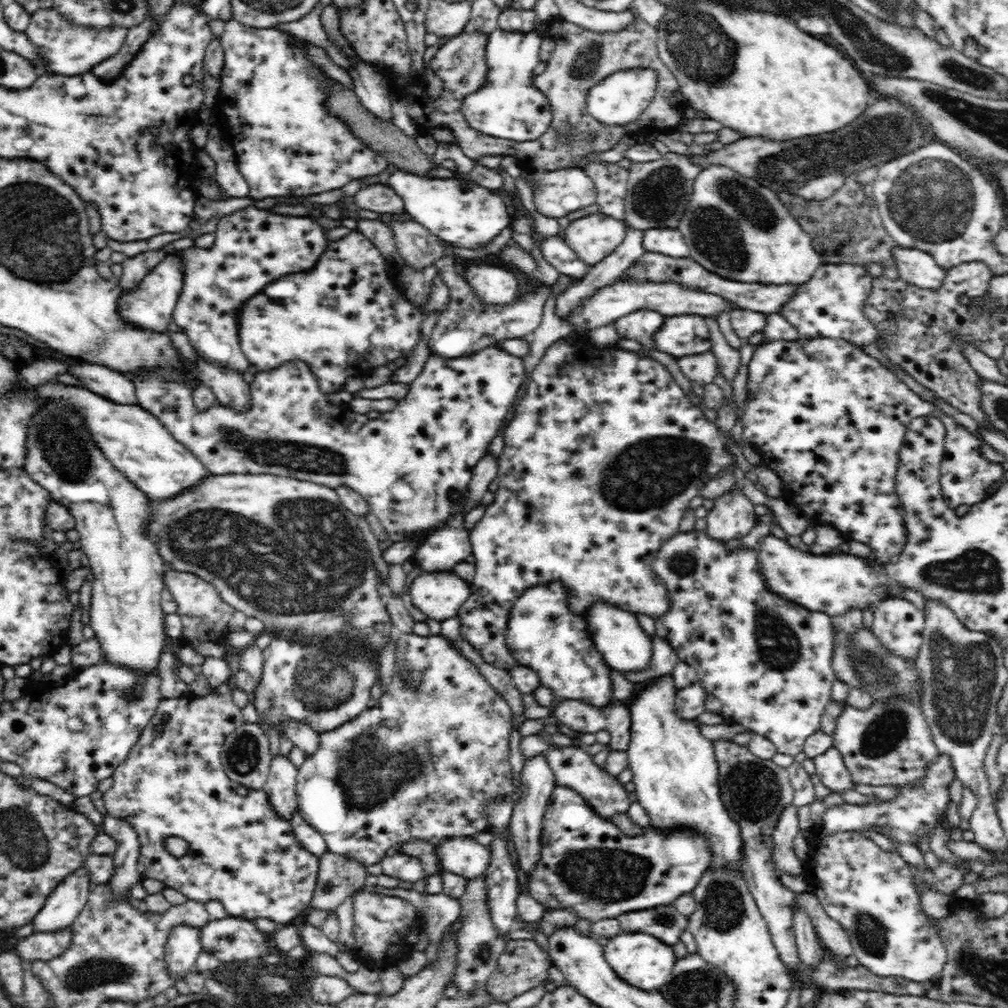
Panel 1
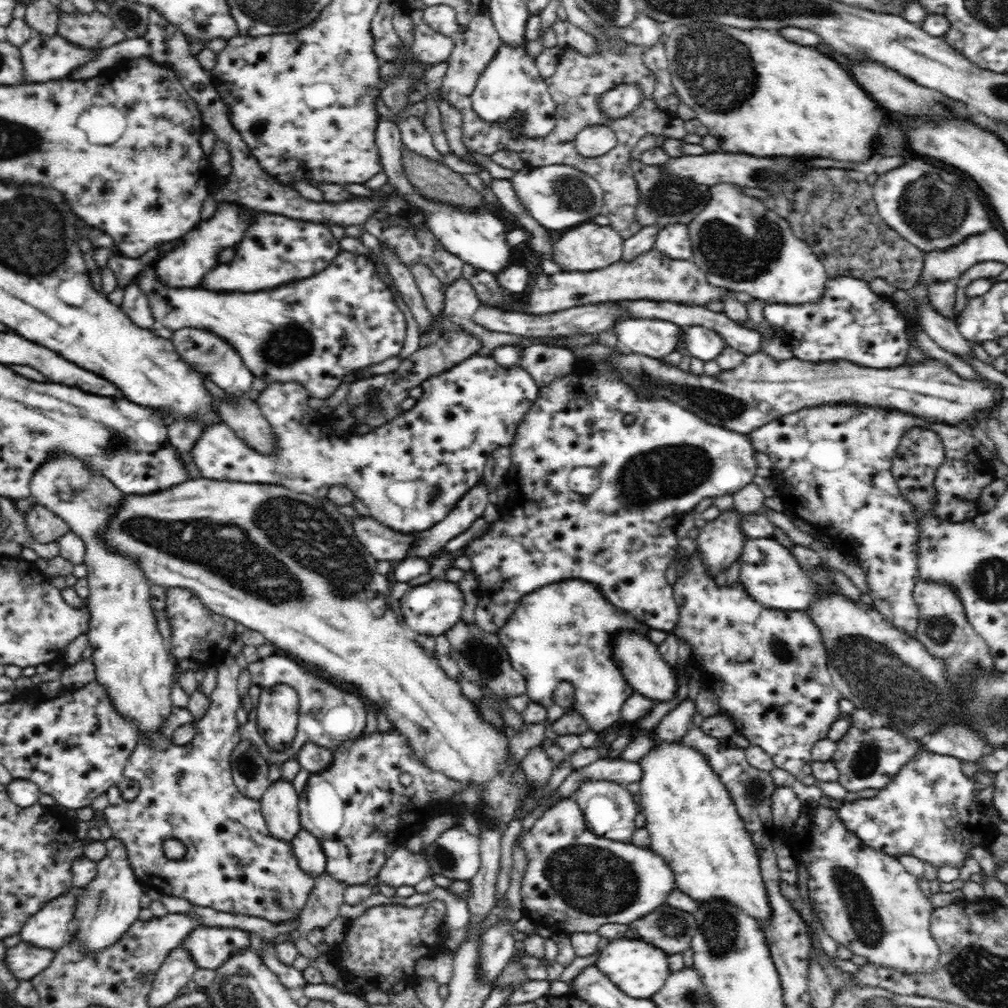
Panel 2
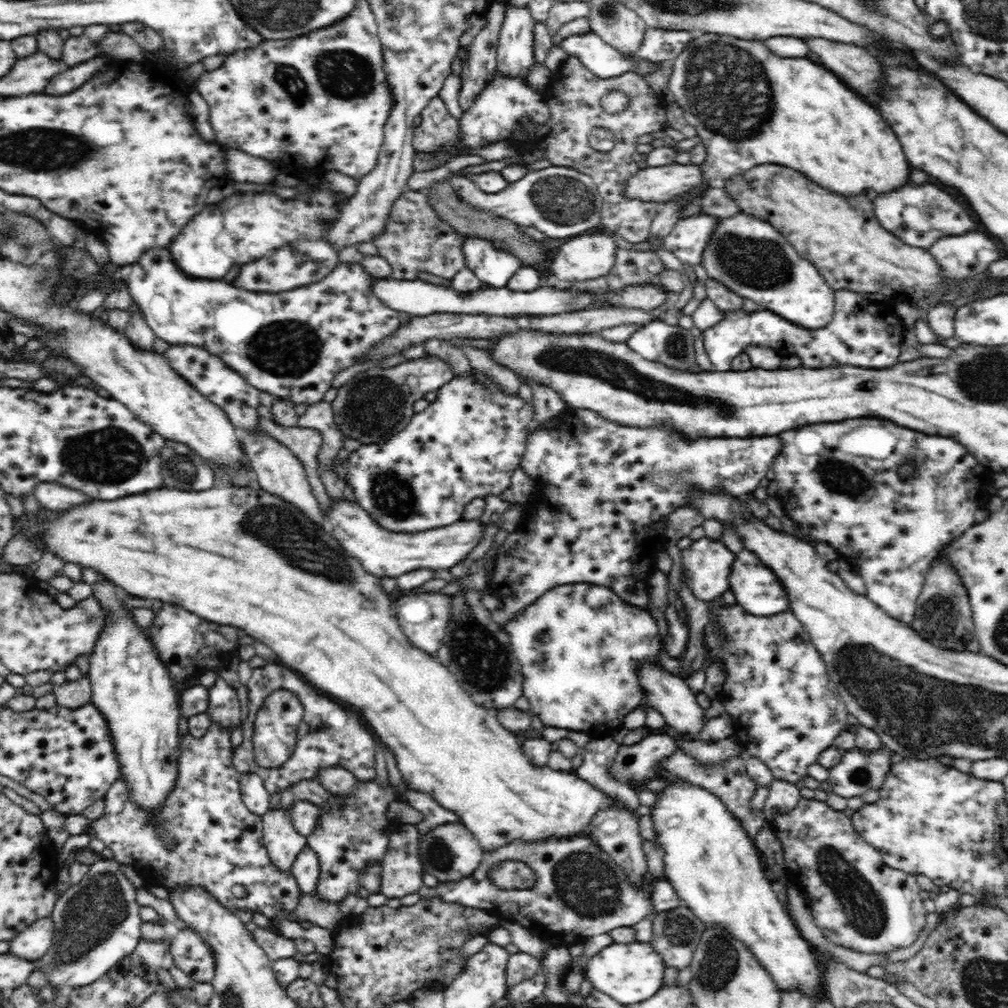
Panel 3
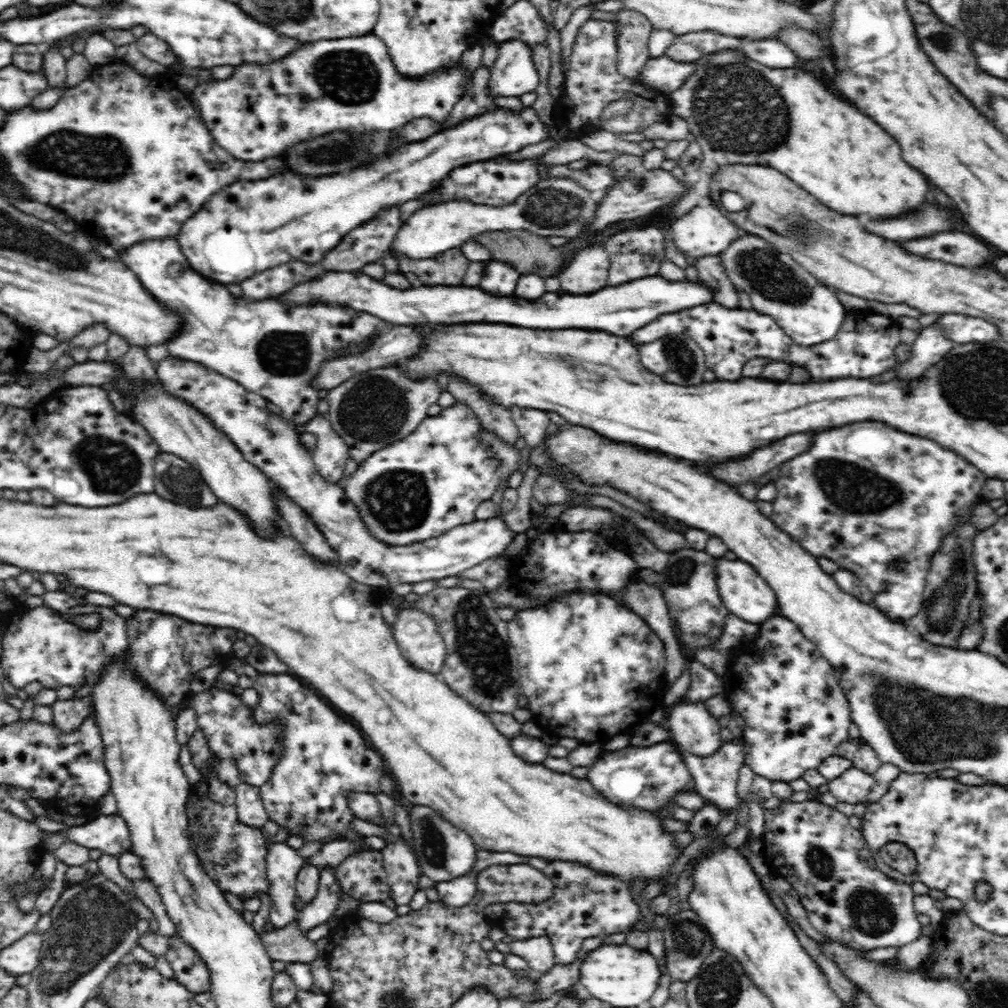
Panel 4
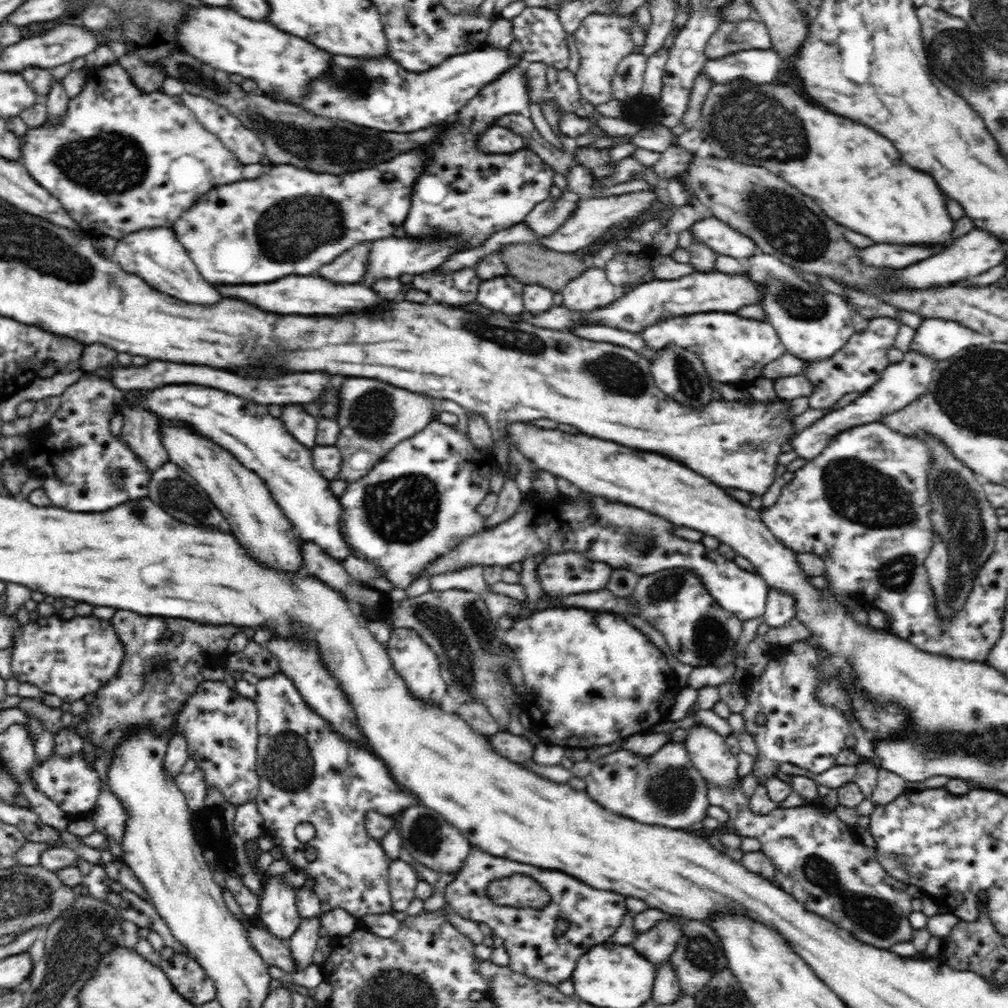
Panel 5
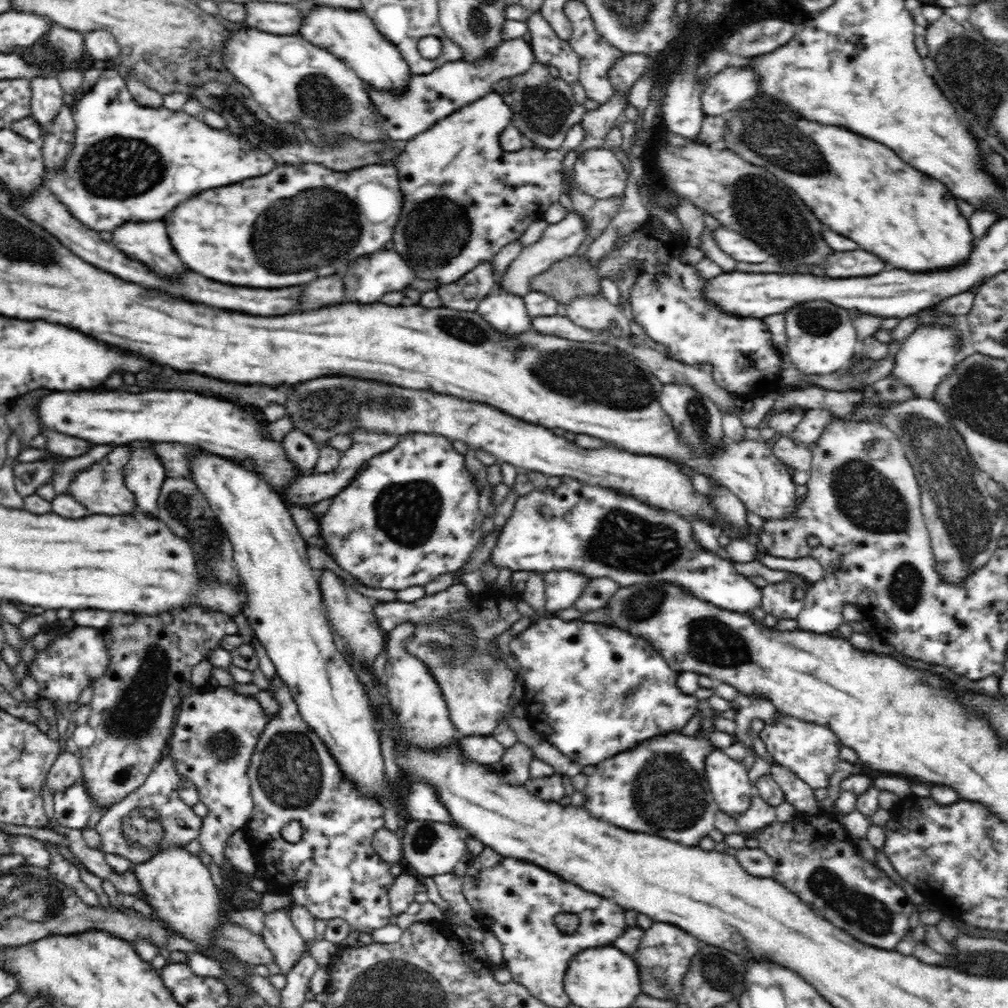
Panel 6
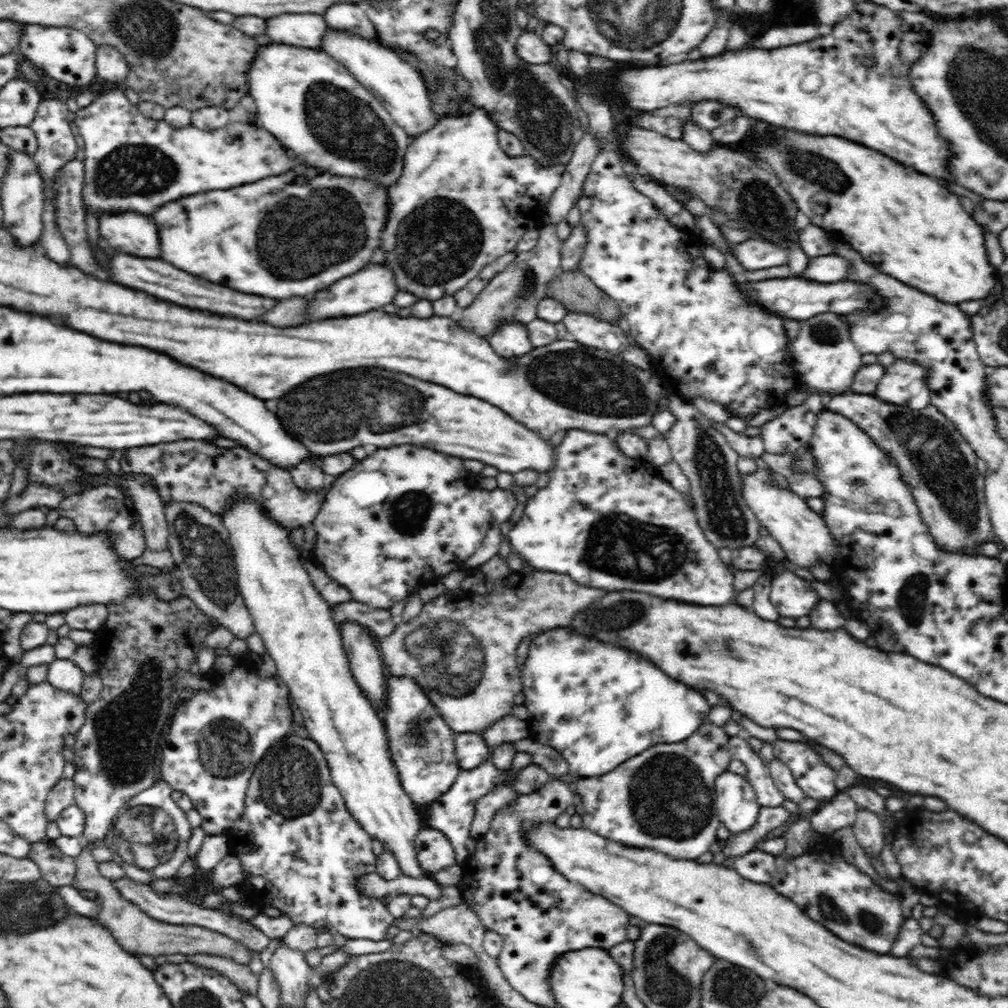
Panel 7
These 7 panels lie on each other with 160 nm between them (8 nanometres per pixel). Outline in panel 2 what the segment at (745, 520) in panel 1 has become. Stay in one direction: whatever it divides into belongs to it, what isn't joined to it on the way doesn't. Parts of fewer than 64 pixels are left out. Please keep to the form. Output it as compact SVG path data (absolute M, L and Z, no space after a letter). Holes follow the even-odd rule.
M732 508L724 510L699 530L696 544L700 545L705 564L713 569L715 575L724 575L745 547L747 538L739 525L741 514Z

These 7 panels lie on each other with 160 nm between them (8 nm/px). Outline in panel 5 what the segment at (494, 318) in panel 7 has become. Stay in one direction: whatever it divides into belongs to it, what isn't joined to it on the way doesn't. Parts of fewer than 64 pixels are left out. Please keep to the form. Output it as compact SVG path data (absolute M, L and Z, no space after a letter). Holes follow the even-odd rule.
M638 191L609 197L581 198L578 208L569 219L554 234L539 237L536 241L542 247L553 249L554 252L578 253L598 240L611 226L628 218L638 216L642 211L650 208L653 202L659 201L652 191Z

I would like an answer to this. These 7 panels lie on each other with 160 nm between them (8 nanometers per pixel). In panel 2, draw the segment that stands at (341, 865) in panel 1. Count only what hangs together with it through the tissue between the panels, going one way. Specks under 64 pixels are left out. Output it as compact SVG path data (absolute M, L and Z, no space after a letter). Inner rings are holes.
M326 872L314 879L309 899L296 918L300 921L297 932L313 945L325 942L323 928L339 916L340 906L345 904L343 894L346 888L346 883L336 881Z

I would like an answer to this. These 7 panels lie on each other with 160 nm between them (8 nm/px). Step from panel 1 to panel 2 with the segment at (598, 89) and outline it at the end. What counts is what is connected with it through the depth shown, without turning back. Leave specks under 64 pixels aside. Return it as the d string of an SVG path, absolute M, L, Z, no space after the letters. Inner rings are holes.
M620 84L598 98L598 107L612 118L627 115L641 105L646 96L635 84Z

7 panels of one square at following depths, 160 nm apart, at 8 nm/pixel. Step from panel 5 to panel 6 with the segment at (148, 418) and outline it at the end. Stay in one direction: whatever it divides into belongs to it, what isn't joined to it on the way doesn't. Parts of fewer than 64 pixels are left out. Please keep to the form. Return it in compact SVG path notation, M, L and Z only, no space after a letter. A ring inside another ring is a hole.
M135 440L128 442L126 447L130 447L130 460L123 469L124 484L136 497L138 506L146 508L146 512L154 512L154 516L158 514L158 500L165 480L165 468L161 460L151 450L155 444L156 442L136 442Z

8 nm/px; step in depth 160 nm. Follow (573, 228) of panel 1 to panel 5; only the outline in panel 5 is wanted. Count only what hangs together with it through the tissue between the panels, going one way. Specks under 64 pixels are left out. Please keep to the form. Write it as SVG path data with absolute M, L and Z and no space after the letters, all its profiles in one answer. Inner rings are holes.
M590 268L583 270L578 277L572 277L563 286L563 303L574 309L594 309L599 305L610 304L620 296L622 289L614 286L604 270Z

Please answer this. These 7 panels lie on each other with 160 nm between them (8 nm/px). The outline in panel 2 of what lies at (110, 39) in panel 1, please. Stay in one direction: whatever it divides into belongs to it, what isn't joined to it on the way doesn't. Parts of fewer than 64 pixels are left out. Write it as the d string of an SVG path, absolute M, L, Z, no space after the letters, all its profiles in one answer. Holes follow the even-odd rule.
M35 33L19 49L22 64L24 64L26 83L64 79L98 58L98 54L102 52L102 47L82 47L82 45L69 41L60 33L52 33L51 35L48 35L48 33Z

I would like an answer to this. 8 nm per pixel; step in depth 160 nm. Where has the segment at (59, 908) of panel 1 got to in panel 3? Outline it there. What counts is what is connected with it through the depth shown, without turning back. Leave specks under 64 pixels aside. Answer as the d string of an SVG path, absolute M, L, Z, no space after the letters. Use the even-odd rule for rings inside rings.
M44 916L21 930L9 941L9 952L26 960L39 960L52 944L54 925L51 920L49 916Z

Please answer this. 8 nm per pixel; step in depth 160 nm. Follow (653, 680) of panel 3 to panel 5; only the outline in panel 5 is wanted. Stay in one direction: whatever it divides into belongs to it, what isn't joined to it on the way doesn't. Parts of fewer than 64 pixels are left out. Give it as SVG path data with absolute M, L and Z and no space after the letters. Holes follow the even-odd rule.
M706 726L692 728L690 736L685 734L683 746L707 782L729 785L729 788L732 788L741 780L736 755L730 753L725 737L713 729Z

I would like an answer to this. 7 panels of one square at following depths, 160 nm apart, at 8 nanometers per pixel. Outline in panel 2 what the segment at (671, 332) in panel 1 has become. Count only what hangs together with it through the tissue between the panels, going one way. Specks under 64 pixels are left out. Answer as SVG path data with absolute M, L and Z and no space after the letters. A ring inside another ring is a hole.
M688 325L677 337L677 346L683 344L690 357L703 360L715 360L722 350L729 346L720 333L702 325Z

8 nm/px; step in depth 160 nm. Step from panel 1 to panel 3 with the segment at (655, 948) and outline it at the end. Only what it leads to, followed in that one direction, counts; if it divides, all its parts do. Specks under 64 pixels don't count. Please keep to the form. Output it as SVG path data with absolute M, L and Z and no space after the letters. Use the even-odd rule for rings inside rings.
M631 941L630 944L612 943L602 948L587 962L585 976L594 989L608 993L620 1004L636 1004L654 996L663 988L665 961L649 943Z

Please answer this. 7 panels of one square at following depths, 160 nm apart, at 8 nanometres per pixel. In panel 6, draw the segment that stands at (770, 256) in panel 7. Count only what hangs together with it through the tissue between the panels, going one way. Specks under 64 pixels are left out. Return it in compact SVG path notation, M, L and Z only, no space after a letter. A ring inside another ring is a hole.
M721 225L720 228L711 230L711 232L720 250L732 256L737 262L762 264L762 262L766 262L770 258L770 254L764 248L760 248L756 242L729 227Z

